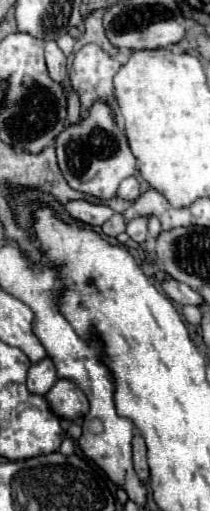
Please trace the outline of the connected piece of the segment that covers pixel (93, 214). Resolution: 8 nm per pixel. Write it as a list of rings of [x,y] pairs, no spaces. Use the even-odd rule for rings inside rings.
[[[85,200],[69,202],[69,204],[65,206],[65,212],[67,212],[71,218],[75,218],[75,220],[87,224],[87,226],[93,226],[93,228],[95,228],[95,226],[103,226],[103,224],[113,216],[113,210],[111,210],[111,208],[101,206],[101,204],[89,204],[89,202],[85,202]]]

